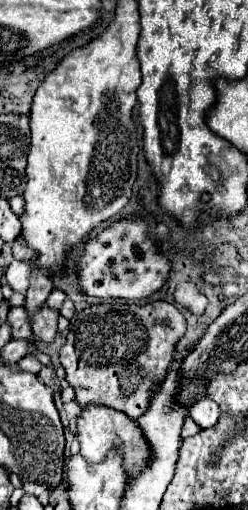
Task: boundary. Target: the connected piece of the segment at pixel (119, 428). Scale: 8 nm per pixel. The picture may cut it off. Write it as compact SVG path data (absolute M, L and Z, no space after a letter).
M90 405L86 409L82 409L80 417L78 417L78 441L80 441L80 455L90 461L90 463L98 463L104 461L108 457L108 453L114 449L120 457L122 457L122 467L126 473L126 479L132 481L134 475L142 473L142 469L146 469L146 465L150 465L152 461L152 449L140 429L140 425L136 425L136 421L132 421L128 415L116 411L116 409L106 409L106 407L98 407L98 405Z

